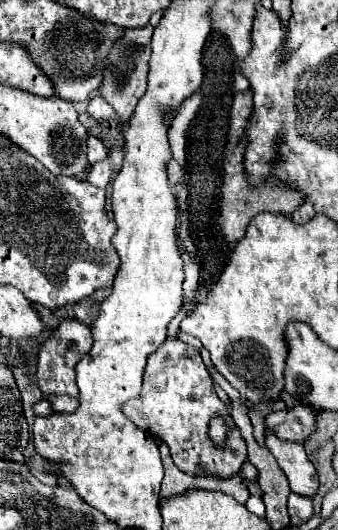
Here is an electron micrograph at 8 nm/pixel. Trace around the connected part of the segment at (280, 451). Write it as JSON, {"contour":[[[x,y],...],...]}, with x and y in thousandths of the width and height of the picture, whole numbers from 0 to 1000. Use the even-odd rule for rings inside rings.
{"contour":[[[784,815],[784,838],[790,838],[790,849],[814,860],[825,883],[855,902],[861,925],[896,936],[926,936],[944,921],[944,909],[938,909],[938,891],[920,868],[908,864],[896,838],[820,830],[808,815]]]}

